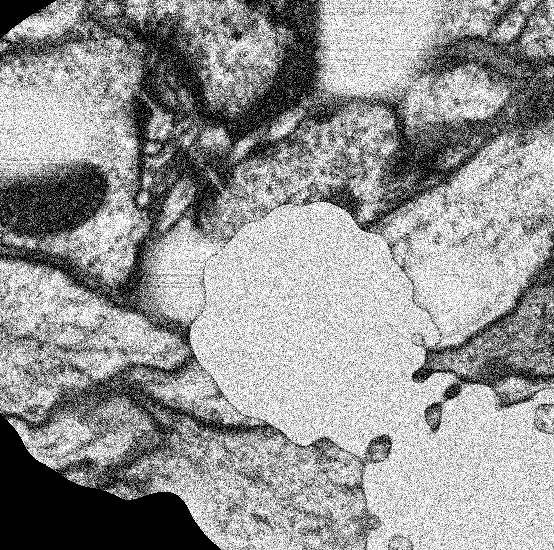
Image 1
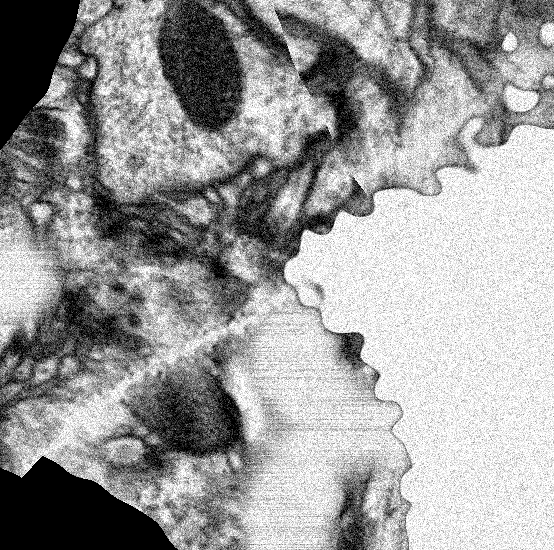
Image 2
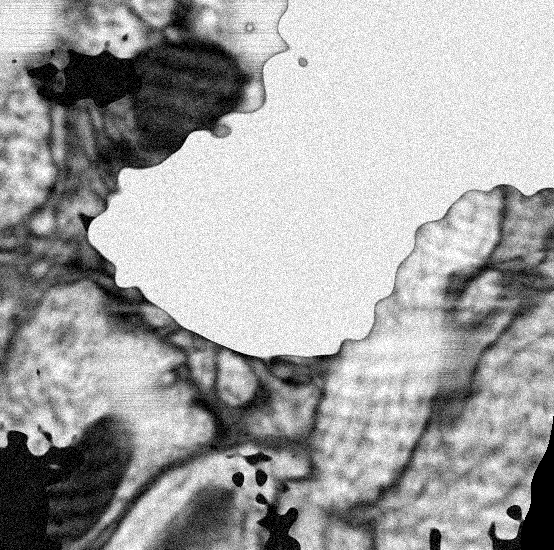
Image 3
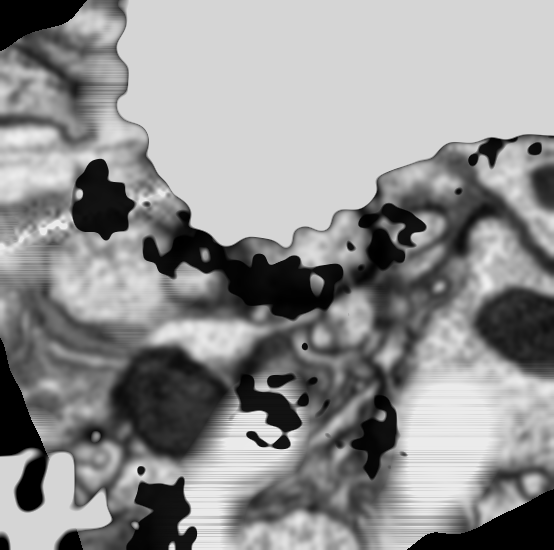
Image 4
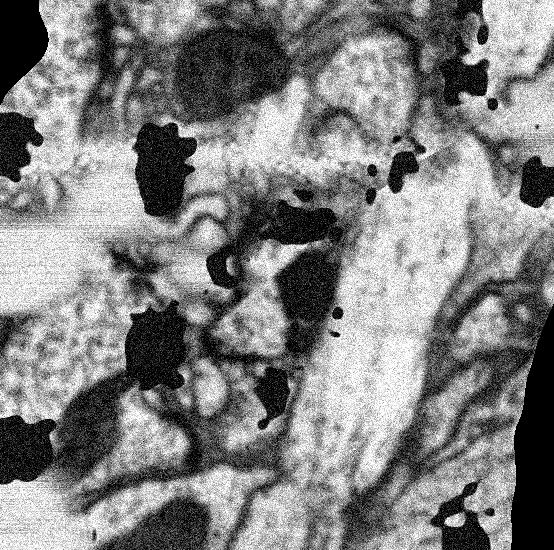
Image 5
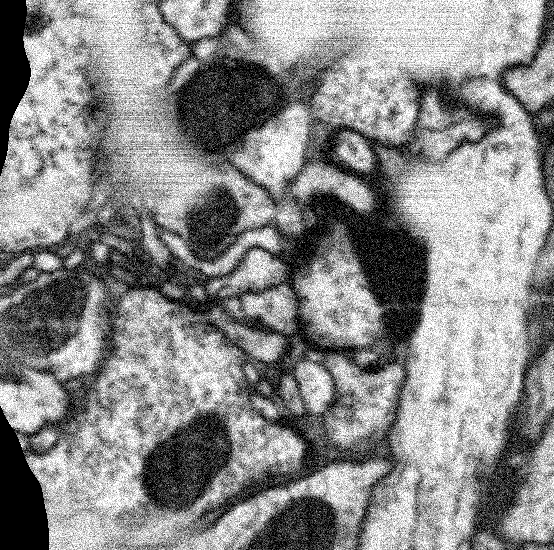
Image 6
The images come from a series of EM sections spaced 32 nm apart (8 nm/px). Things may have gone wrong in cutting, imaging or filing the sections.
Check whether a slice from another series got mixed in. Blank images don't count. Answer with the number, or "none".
none

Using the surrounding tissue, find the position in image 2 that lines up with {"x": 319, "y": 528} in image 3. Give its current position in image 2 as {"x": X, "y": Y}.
{"x": 449, "y": 24}

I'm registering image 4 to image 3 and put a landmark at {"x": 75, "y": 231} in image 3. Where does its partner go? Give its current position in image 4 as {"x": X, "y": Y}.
{"x": 333, "y": 470}

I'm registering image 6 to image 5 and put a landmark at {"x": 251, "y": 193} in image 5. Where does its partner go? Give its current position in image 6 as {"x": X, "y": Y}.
{"x": 296, "y": 222}

